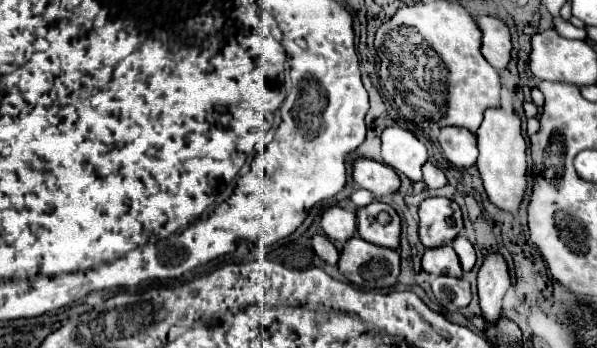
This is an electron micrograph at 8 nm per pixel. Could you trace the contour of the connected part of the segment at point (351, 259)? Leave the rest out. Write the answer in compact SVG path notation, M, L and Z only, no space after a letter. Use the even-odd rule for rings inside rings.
M351 237L337 267L347 281L361 289L391 289L399 277L399 253Z

